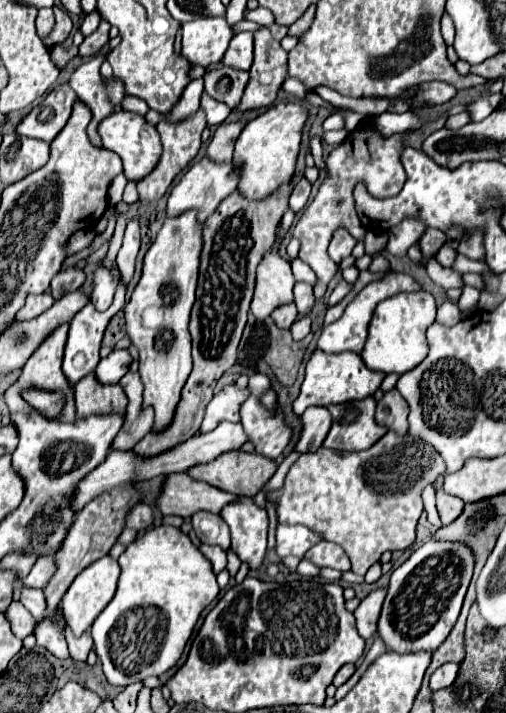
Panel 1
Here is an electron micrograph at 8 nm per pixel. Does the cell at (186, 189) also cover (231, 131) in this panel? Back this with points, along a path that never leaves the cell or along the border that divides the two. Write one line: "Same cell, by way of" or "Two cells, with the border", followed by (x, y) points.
Two cells, with the border (206, 156), (210, 161), (213, 161), (217, 164), (233, 162)

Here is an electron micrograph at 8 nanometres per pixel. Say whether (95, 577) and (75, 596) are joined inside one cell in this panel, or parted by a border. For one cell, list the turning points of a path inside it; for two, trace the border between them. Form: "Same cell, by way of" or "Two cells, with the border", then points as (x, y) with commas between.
Same cell, by way of (80, 588)

